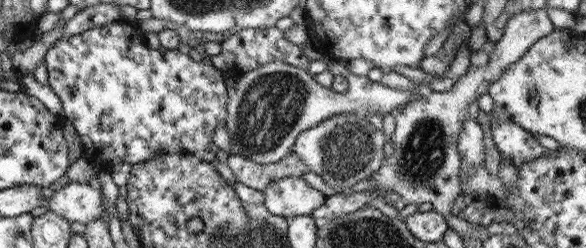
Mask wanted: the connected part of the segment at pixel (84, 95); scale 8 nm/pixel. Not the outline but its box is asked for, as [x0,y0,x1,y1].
[42,20,229,166]

